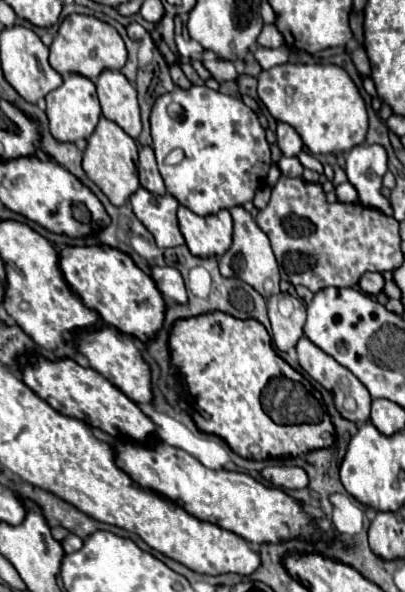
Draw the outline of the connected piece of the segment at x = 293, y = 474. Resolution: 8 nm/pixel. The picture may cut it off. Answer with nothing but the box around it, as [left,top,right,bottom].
[261,466,307,488]

